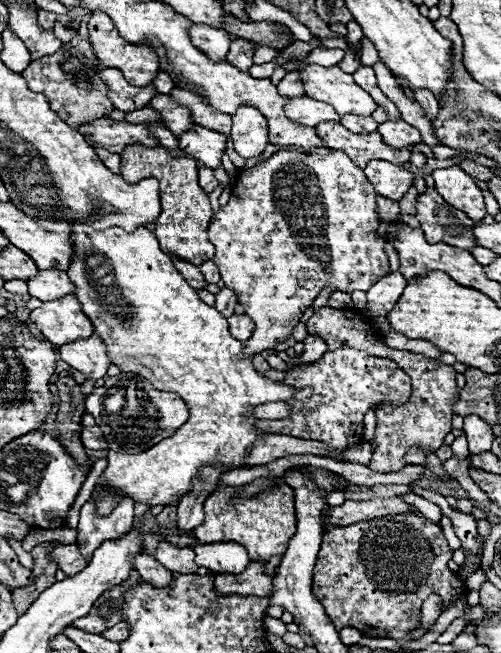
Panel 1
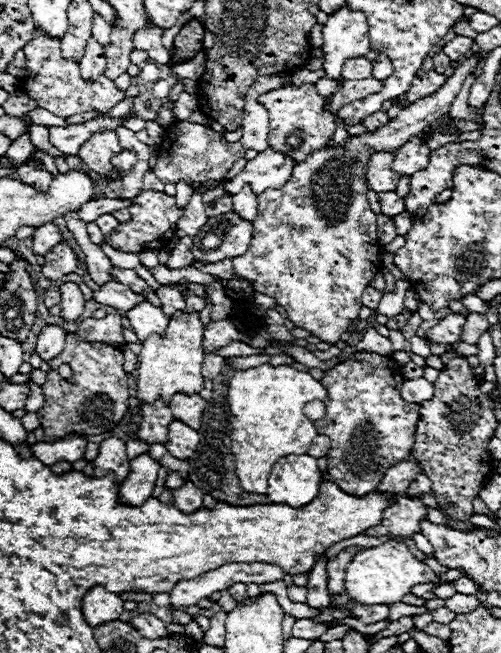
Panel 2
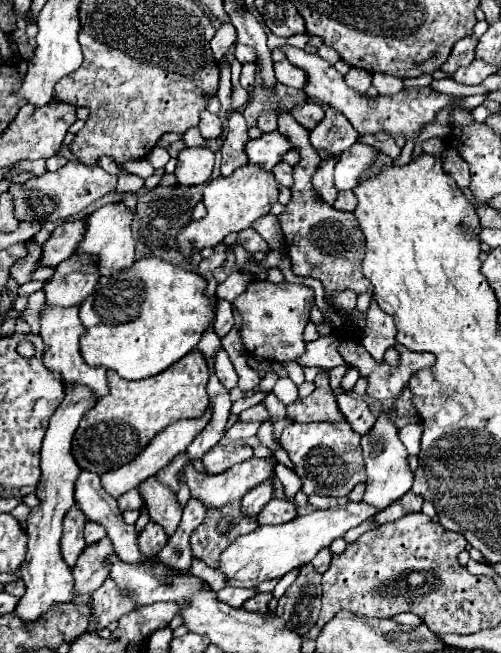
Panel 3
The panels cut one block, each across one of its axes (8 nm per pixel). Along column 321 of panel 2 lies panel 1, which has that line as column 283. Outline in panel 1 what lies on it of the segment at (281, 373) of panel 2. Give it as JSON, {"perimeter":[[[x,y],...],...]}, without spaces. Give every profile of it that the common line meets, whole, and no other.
{"perimeter":[[[72,224],[74,260],[68,268],[68,276],[76,286],[76,298],[82,304],[84,314],[94,326],[94,334],[108,346],[108,356],[122,372],[136,372],[146,378],[160,392],[178,394],[188,410],[190,418],[184,428],[178,428],[170,438],[164,438],[156,446],[140,454],[108,454],[108,468],[100,476],[96,490],[104,484],[114,486],[118,492],[132,496],[136,502],[146,502],[148,506],[168,504],[178,496],[184,496],[202,468],[212,466],[220,472],[250,468],[246,466],[248,450],[254,446],[256,438],[270,432],[256,430],[258,418],[254,416],[254,406],[292,398],[296,390],[288,384],[274,382],[254,370],[252,358],[244,354],[244,342],[236,340],[228,332],[226,318],[214,308],[204,304],[196,290],[176,272],[170,254],[162,252],[156,234],[144,226],[134,232],[126,232],[118,226],[108,230],[94,230],[86,224]]]}

